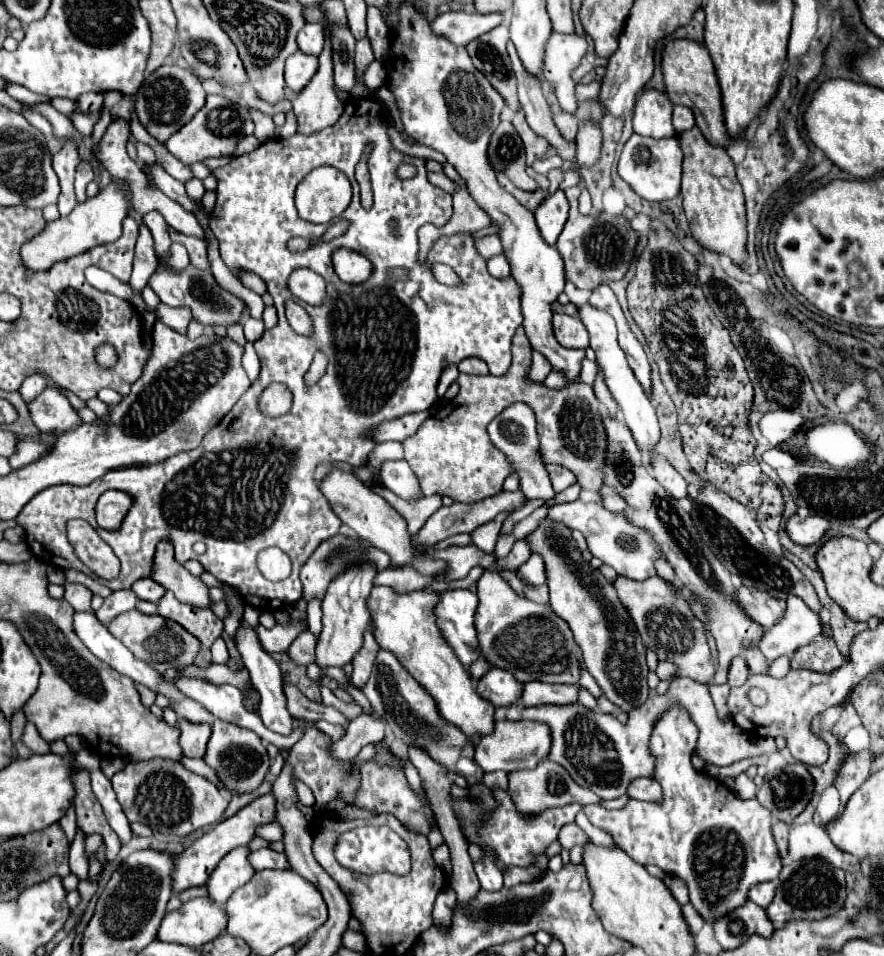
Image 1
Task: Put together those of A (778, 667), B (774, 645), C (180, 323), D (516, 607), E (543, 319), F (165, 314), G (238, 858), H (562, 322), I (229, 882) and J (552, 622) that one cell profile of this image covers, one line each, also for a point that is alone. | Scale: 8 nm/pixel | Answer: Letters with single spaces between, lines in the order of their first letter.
A
B
C F
D J
E
G I
H

